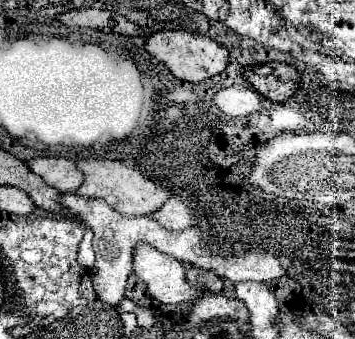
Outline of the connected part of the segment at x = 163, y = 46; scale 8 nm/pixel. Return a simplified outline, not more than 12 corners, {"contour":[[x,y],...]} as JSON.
{"contour":[[155,33],[145,49],[177,79],[225,71],[229,51],[201,33]]}

